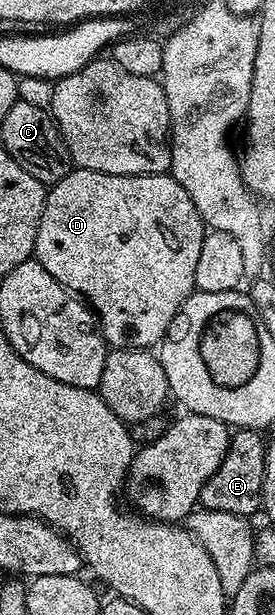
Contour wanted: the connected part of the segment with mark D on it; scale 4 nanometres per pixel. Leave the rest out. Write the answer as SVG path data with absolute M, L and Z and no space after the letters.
M75 167L67 172L64 178L60 178L60 182L49 185L44 210L40 214L40 226L36 230L33 259L37 260L40 266L44 266L44 270L48 270L48 274L52 274L52 278L56 278L56 282L60 282L60 286L64 286L67 292L74 293L89 305L98 321L98 327L102 329L102 337L106 339L107 345L150 350L161 345L163 336L170 329L172 318L176 318L182 303L196 290L196 262L199 261L201 244L207 233L208 229L203 224L196 206L192 206L192 198L188 198L184 186L180 186L180 182L176 182L173 176L117 176Z

